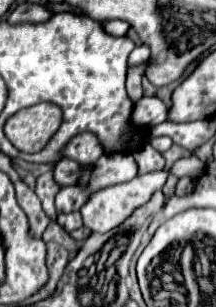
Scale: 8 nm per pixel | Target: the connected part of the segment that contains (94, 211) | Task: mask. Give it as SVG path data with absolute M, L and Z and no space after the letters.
M165 170L154 171L145 175L136 176L129 183L121 183L121 185L111 185L99 191L93 191L89 195L89 199L85 201L85 205L81 207L81 217L83 217L83 225L89 227L91 231L97 233L105 233L111 231L113 227L117 227L119 223L123 223L133 209L137 209L139 205L147 203L151 199L151 195L159 189L163 189L163 185L167 180L168 173Z

